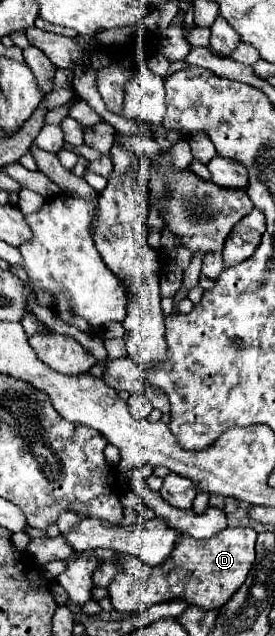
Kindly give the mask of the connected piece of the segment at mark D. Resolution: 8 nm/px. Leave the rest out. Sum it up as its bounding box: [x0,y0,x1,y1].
[108,527,256,613]

